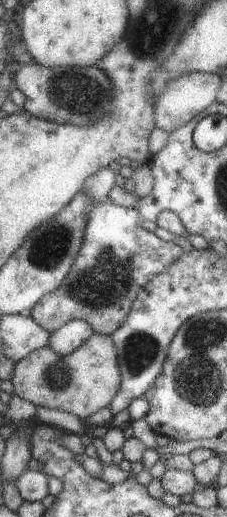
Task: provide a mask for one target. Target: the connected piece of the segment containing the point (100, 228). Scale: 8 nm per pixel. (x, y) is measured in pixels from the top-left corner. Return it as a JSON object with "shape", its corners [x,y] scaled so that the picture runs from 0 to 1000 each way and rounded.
{"shape":[[[405,395],[335,497],[264,551],[198,567],[123,602],[159,629],[225,646],[308,619],[370,619],[401,644],[480,650],[542,621],[608,561],[797,491],[784,474],[718,466],[608,435],[604,408],[493,395]]]}

